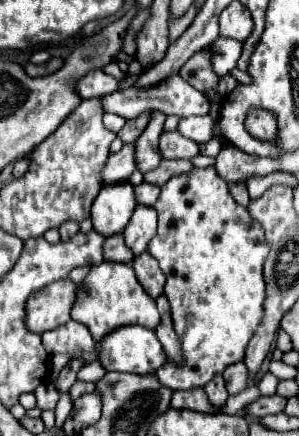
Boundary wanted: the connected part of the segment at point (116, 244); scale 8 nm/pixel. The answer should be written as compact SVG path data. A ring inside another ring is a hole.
M121 235L105 239L105 243L103 243L103 259L113 261L113 263L127 263L129 265L133 261L133 257L129 257L129 249L125 249L123 243L125 241L123 241Z

